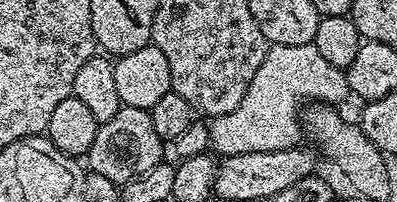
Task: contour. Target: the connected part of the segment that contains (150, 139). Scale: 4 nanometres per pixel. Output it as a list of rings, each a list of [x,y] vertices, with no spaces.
[[[122,106],[119,114],[111,118],[111,122],[98,124],[95,142],[91,142],[91,150],[87,157],[87,168],[95,174],[103,174],[103,178],[111,178],[111,182],[120,186],[147,174],[147,170],[162,163],[161,148],[163,141],[159,134],[155,134],[149,111]]]

